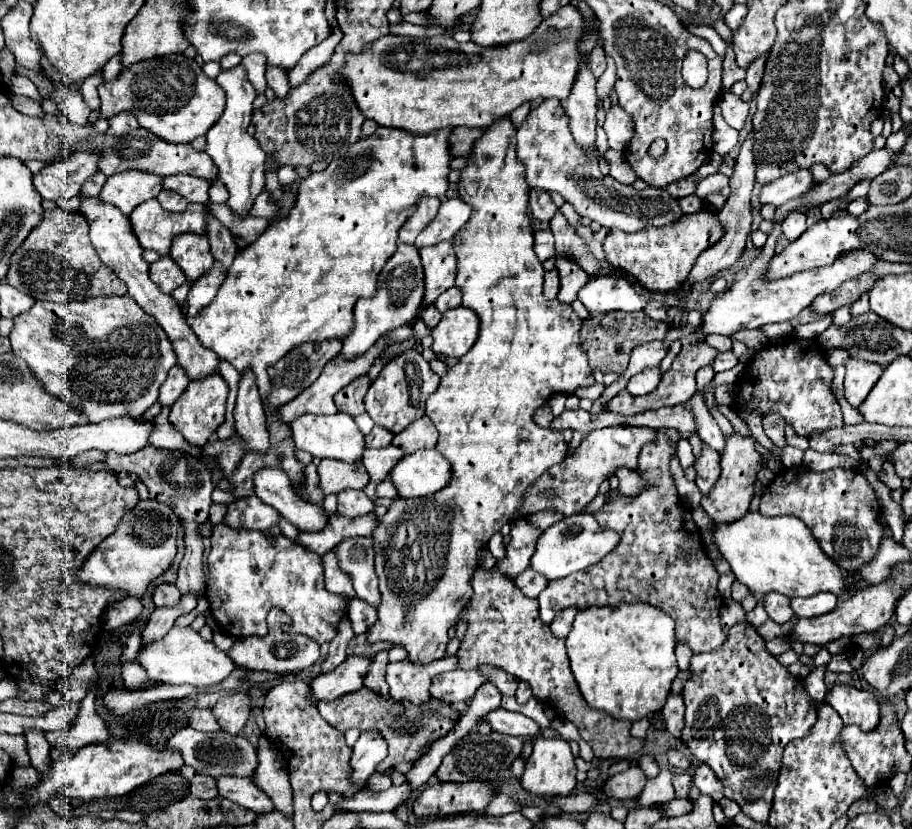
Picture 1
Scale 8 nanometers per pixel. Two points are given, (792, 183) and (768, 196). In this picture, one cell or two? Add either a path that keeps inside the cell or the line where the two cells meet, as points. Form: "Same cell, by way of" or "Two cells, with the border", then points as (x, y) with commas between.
Same cell, by way of (780, 185)

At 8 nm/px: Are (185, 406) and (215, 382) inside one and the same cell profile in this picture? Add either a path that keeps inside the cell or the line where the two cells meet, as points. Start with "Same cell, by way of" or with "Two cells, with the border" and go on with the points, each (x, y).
Same cell, by way of (195, 402), (205, 387)

